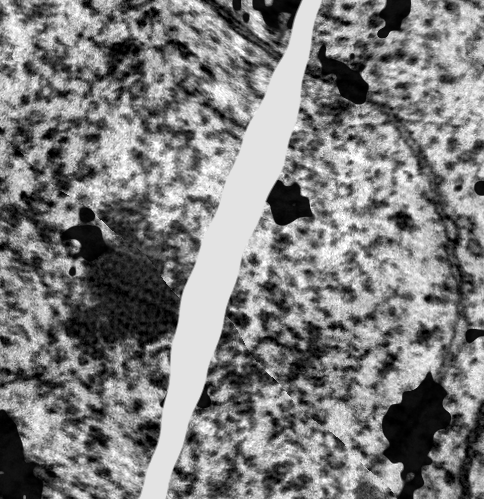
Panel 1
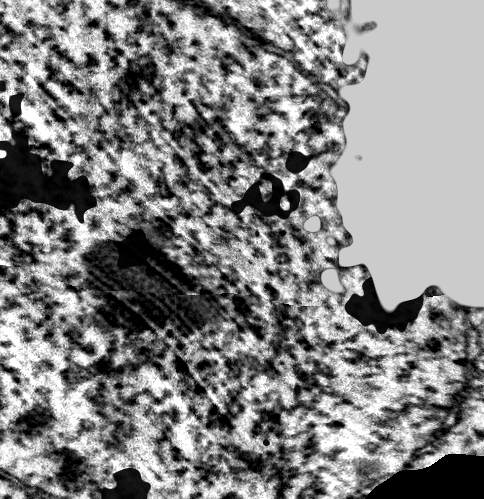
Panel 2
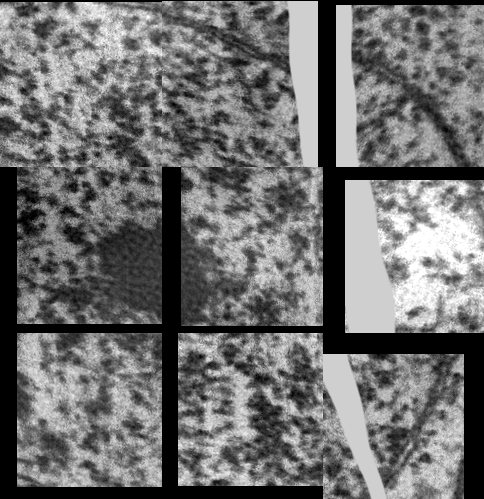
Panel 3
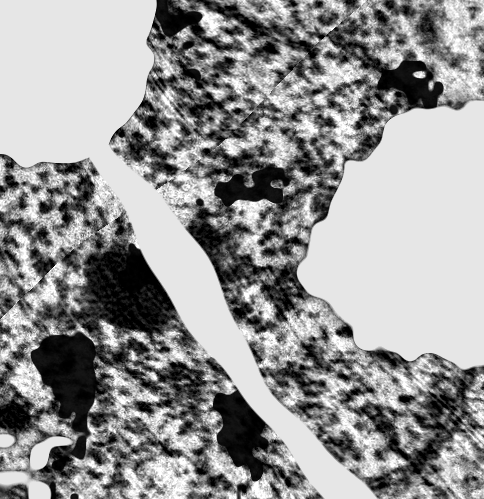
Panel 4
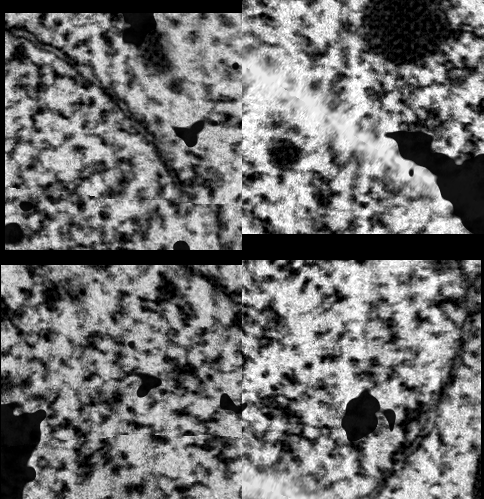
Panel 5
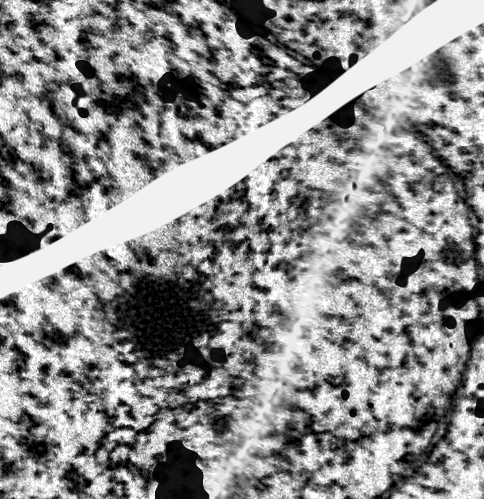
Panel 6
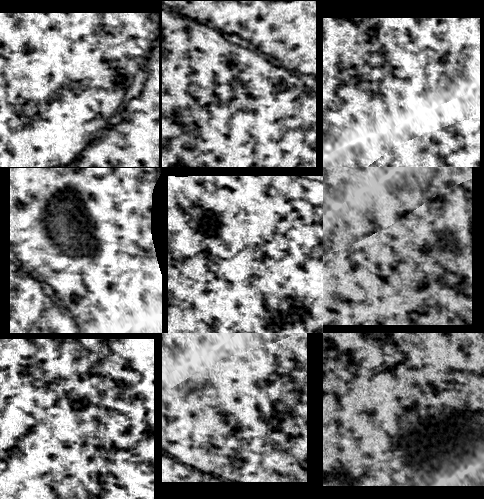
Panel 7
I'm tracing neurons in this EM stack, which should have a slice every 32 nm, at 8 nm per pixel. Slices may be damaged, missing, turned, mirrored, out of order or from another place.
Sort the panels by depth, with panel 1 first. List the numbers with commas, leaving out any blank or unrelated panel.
1, 2, 3, 4, 5, 6, 7

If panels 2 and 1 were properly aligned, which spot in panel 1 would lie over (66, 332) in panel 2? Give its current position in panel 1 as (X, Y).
(41, 339)

